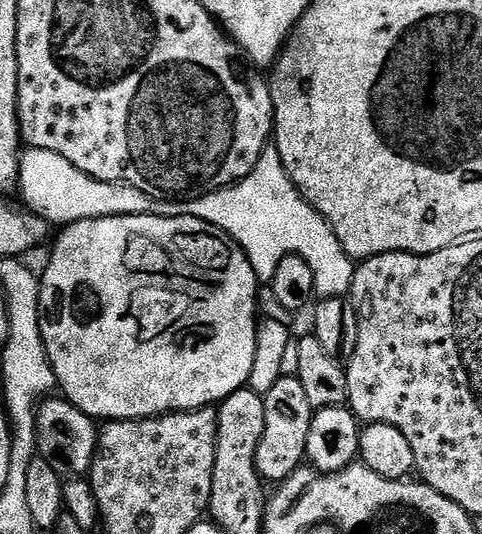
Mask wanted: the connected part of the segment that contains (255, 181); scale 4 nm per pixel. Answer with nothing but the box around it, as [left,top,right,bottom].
[18,147,356,299]

